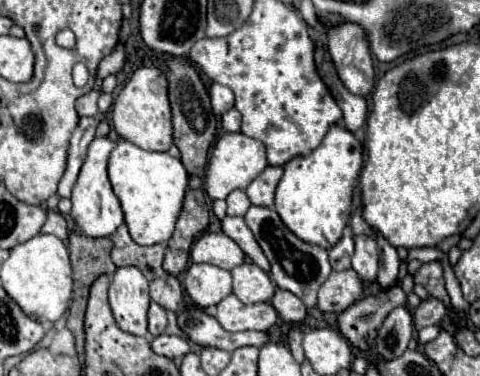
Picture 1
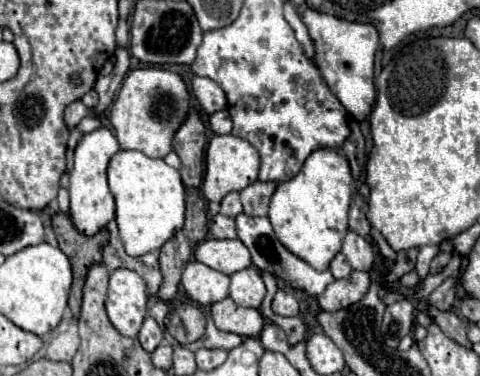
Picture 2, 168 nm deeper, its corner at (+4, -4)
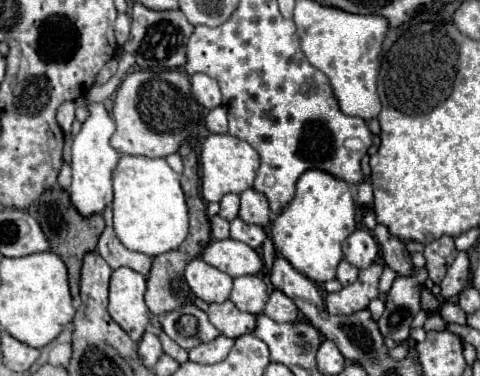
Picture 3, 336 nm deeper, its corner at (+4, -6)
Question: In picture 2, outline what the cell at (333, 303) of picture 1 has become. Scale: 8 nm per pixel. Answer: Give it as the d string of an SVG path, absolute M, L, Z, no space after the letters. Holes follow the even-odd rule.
M352 272L348 278L334 280L324 294L318 296L318 304L326 312L336 312L340 308L346 308L350 304L356 304L362 300L362 296L370 288L370 276L368 272Z

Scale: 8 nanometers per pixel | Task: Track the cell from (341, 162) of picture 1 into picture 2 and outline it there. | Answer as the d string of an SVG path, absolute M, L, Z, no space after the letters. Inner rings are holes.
M316 148L304 162L302 170L286 182L276 186L276 192L270 198L270 222L276 230L280 242L294 252L298 258L306 260L316 270L326 270L330 260L340 252L342 240L348 232L348 210L352 200L352 172L348 158L338 148Z

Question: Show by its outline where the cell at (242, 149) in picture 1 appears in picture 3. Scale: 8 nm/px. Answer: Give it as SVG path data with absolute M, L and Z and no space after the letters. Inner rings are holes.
M210 134L200 150L200 166L202 166L202 196L208 202L220 202L224 194L240 194L248 190L256 178L256 170L260 166L258 152L244 140L230 134Z

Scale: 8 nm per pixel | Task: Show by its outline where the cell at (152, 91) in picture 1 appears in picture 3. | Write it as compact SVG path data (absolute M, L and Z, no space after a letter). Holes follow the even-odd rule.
M136 70L126 74L116 90L112 114L116 132L110 138L110 146L120 154L148 158L176 154L180 144L192 136L200 122L200 106L190 92L190 76L180 70Z

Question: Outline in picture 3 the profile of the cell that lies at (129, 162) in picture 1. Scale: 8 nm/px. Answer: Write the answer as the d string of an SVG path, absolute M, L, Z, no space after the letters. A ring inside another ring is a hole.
M122 156L114 170L114 232L134 252L150 258L176 250L188 234L188 206L180 188L180 176L164 158Z

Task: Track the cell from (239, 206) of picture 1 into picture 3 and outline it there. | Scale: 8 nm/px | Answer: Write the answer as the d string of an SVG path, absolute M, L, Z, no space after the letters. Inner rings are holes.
M226 194L220 200L220 216L226 220L234 220L238 216L238 208L240 208L240 200L236 194Z

